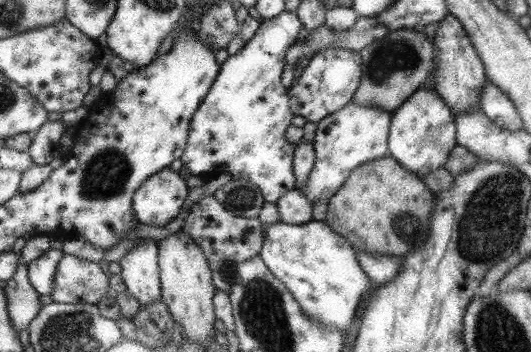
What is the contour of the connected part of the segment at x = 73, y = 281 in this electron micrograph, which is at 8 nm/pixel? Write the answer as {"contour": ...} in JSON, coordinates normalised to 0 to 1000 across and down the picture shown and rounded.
{"contour":[[[124,724],[107,778],[102,858],[185,866],[205,827],[207,781],[183,747]]]}

